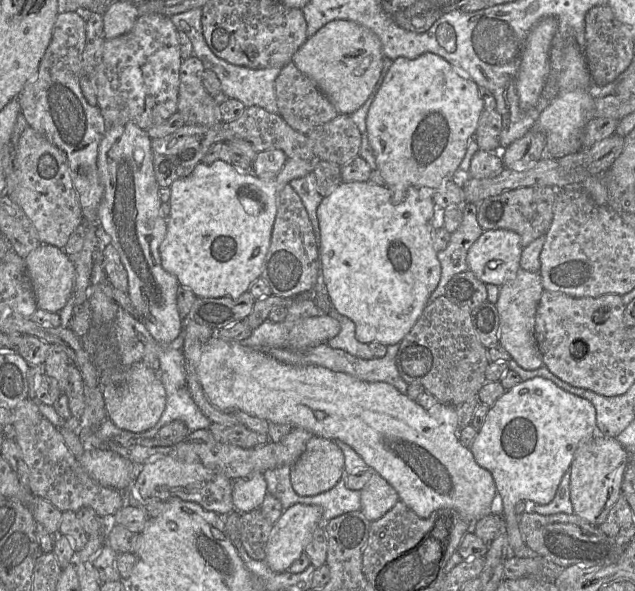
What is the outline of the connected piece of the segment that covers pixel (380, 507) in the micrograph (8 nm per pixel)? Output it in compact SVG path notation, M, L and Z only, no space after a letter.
M375 471L360 496L361 511L370 522L384 516L400 500L392 485Z

